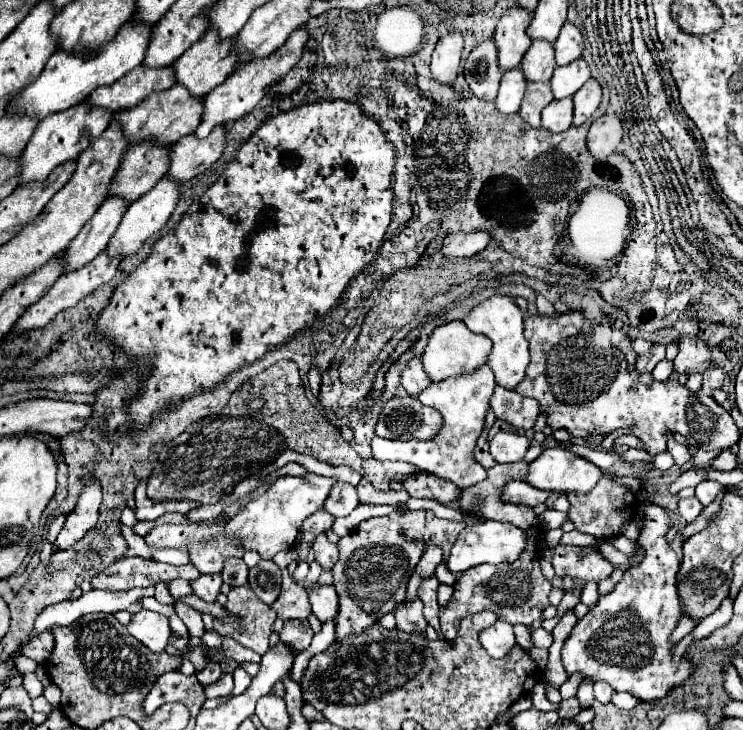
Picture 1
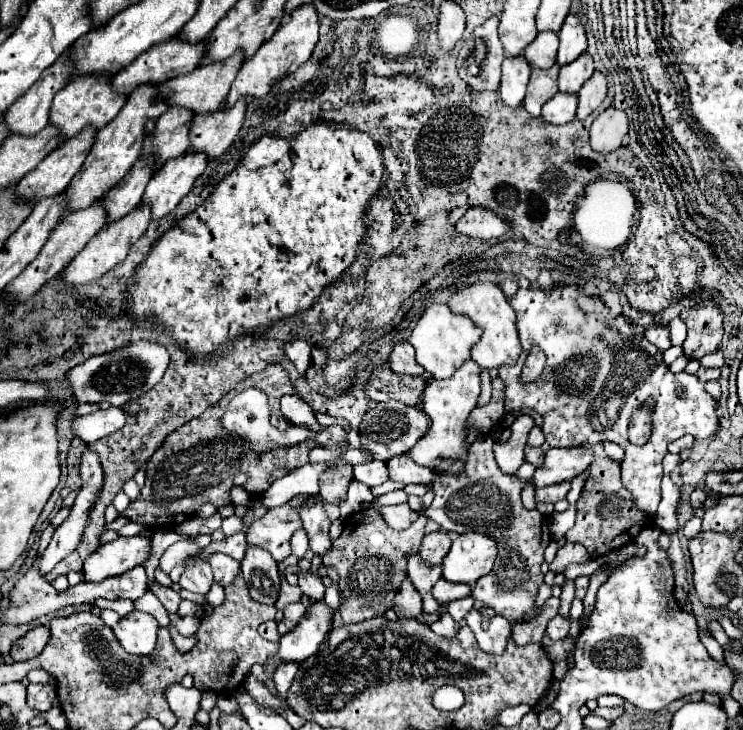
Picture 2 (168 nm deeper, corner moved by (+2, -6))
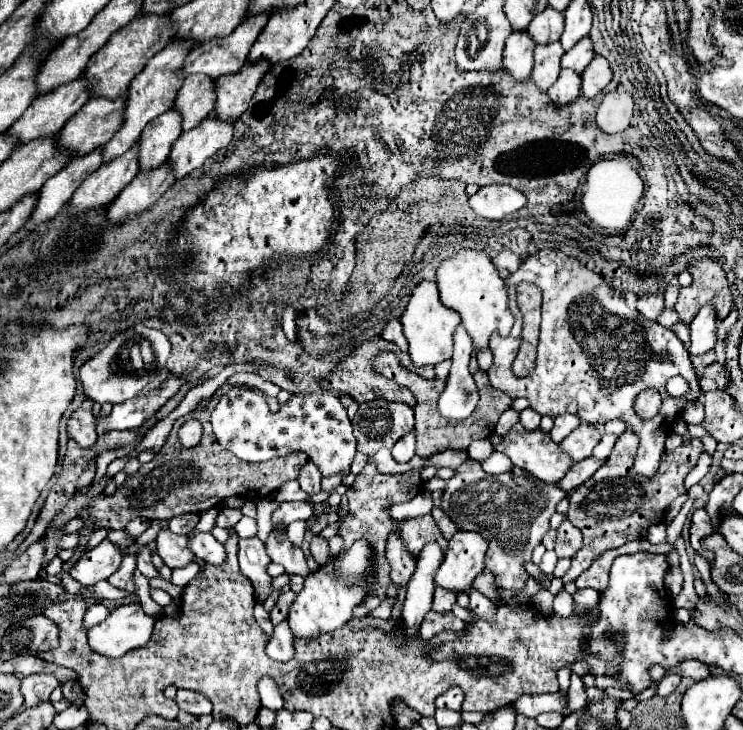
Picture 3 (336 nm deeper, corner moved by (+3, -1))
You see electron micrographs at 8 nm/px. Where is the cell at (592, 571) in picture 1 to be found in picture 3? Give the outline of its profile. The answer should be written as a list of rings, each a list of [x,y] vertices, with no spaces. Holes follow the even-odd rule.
[[[565,521],[557,529],[557,543],[555,543],[555,553],[557,557],[573,557],[577,549],[581,549],[581,531],[577,531],[569,521]]]

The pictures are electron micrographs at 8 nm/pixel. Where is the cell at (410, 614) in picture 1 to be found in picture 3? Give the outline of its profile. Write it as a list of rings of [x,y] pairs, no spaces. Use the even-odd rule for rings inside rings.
[[[397,533],[389,535],[387,541],[387,561],[391,565],[391,581],[405,589],[409,583],[409,577],[413,577],[413,569],[415,569],[415,561],[409,555],[409,551],[403,547],[401,539]]]

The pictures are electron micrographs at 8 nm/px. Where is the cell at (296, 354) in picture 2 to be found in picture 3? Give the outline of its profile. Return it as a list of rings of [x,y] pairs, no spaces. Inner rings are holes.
[[[293,309],[283,311],[283,331],[291,343],[295,343],[299,339],[299,335],[297,335],[297,313],[293,313]]]

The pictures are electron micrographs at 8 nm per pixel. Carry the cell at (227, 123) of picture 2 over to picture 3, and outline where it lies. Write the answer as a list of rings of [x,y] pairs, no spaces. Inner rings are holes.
[[[259,61],[255,65],[243,65],[233,75],[219,77],[215,83],[215,117],[235,123],[247,111],[247,105],[267,71],[269,65]]]

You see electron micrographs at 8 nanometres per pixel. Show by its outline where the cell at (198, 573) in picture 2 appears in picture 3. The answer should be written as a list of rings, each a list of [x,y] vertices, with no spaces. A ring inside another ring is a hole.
[[[161,529],[157,535],[157,553],[171,569],[181,569],[195,561],[193,551],[189,549],[187,535],[175,535],[169,529]]]

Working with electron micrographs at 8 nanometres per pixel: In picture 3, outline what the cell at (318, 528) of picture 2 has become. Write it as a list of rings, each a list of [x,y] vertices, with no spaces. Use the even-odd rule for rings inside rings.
[[[307,461],[303,467],[301,467],[301,471],[299,471],[299,485],[301,485],[301,489],[309,495],[309,497],[313,497],[313,495],[317,495],[317,493],[321,493],[321,473],[319,473],[319,469],[313,465],[313,461]]]

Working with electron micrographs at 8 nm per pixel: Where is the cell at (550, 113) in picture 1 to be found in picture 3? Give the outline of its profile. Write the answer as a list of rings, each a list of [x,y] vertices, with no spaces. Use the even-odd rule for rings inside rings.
[[[563,69],[555,85],[549,87],[547,95],[555,105],[569,105],[579,97],[579,89],[581,89],[581,77],[571,69]]]

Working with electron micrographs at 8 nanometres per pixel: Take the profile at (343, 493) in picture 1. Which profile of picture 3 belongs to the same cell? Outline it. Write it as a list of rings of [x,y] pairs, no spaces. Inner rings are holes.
[[[231,387],[221,395],[213,409],[211,425],[221,447],[249,463],[269,461],[291,451],[305,451],[321,469],[323,477],[331,477],[349,469],[357,453],[357,441],[353,437],[347,409],[341,405],[339,397],[329,391],[291,395],[287,411],[281,409],[279,413],[271,413],[259,391],[249,387]]]

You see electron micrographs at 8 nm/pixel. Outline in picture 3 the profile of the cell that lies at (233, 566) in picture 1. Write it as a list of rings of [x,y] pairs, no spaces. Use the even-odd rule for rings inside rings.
[[[197,533],[189,539],[191,551],[209,565],[223,565],[225,563],[225,547],[211,535],[211,533]]]

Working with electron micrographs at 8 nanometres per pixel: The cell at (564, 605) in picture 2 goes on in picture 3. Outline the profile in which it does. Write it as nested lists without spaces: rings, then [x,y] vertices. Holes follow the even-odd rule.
[[[691,439],[689,445],[681,445],[675,451],[665,451],[661,457],[661,467],[653,479],[645,479],[633,471],[633,461],[605,461],[583,485],[569,493],[571,507],[567,519],[583,533],[583,547],[571,559],[571,569],[563,575],[563,585],[575,581],[597,555],[621,547],[623,543],[643,539],[649,525],[661,523],[669,503],[685,493],[683,479],[697,465],[701,453],[705,451],[699,439]]]

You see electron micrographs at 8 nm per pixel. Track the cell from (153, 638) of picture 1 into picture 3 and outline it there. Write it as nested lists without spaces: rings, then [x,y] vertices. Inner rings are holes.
[[[139,603],[119,605],[103,623],[89,629],[89,645],[105,657],[121,657],[149,643],[153,623],[155,619],[145,615]]]

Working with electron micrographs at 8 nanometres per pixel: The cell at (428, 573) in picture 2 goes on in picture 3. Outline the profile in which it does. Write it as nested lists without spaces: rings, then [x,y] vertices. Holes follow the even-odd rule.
[[[423,515],[423,517],[417,517],[417,519],[401,521],[401,541],[403,541],[405,549],[409,549],[413,559],[419,557],[421,549],[429,541],[437,541],[441,545],[443,553],[447,553],[447,541],[441,535],[441,531],[437,529],[437,525],[435,525],[431,515]]]

